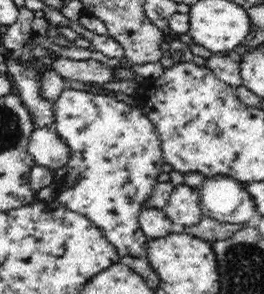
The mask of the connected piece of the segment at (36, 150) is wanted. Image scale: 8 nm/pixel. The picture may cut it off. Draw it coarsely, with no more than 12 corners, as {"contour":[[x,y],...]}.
{"contour":[[53,128],[32,131],[34,165],[68,163],[68,144]]}

